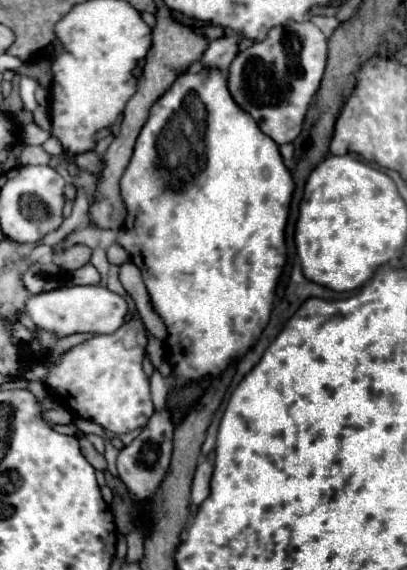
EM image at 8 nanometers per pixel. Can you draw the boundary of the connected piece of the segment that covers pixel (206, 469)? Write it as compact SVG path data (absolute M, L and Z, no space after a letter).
M201 461L197 465L195 479L193 479L193 489L191 489L191 501L195 505L201 505L201 501L205 501L205 497L209 495L211 475L213 475L213 463L211 461Z

